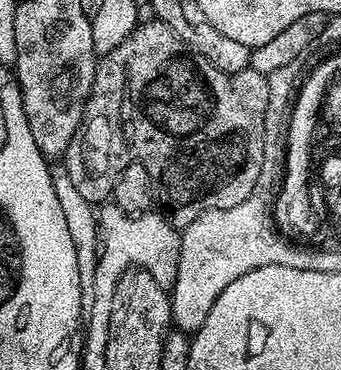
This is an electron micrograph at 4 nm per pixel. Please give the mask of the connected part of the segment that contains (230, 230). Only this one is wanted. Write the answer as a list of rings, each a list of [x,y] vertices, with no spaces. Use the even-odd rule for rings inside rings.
[[[286,63],[278,71],[267,73],[270,87],[270,103],[266,103],[266,123],[264,124],[264,142],[262,143],[262,171],[253,193],[238,207],[226,207],[215,211],[206,211],[194,219],[182,230],[180,235],[180,254],[178,255],[178,279],[174,279],[170,296],[172,298],[172,320],[180,331],[195,331],[206,323],[210,307],[246,271],[266,267],[272,263],[273,232],[277,229],[273,217],[273,201],[278,192],[278,179],[283,178],[286,166],[284,159],[284,141],[290,134],[284,130],[286,110],[297,100],[302,70],[296,65]]]

